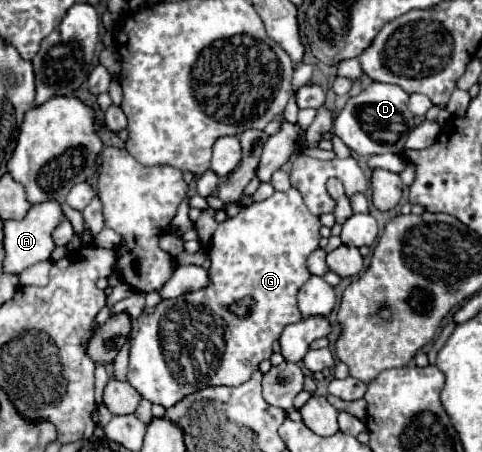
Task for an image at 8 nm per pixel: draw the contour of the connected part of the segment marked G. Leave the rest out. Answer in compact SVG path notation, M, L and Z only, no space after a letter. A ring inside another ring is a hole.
M294 187L284 193L274 193L266 201L242 207L236 217L218 223L208 249L212 259L210 285L194 293L184 293L176 299L162 299L152 313L142 311L130 345L128 383L144 399L168 409L186 395L196 393L208 385L242 385L248 381L258 365L264 359L270 359L272 347L280 339L282 329L302 319L296 293L310 277L306 259L320 243L318 229L320 219L306 209L300 191ZM228 297L236 297L236 301L252 297L254 305L248 317L234 315L228 309Z

